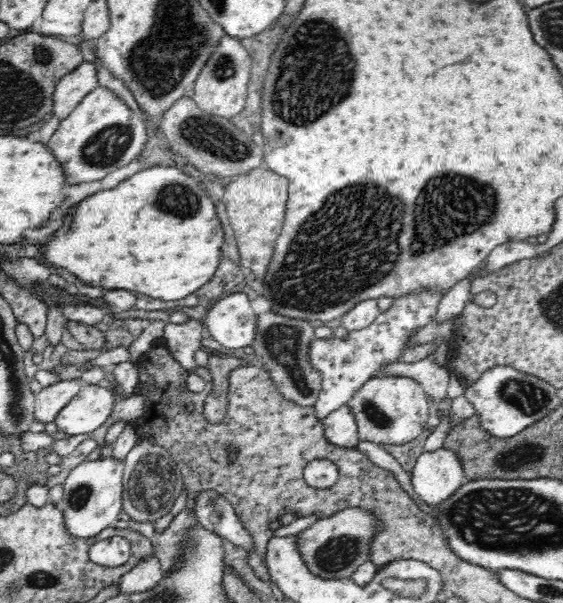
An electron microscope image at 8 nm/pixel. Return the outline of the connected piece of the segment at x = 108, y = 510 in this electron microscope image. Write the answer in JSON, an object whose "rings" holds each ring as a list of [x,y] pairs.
{"rings":[[[115,454],[89,457],[71,469],[64,486],[65,495],[57,503],[65,510],[68,526],[71,532],[79,536],[92,536],[106,527],[113,526],[124,516],[123,509],[123,479],[127,469],[126,456]]]}

